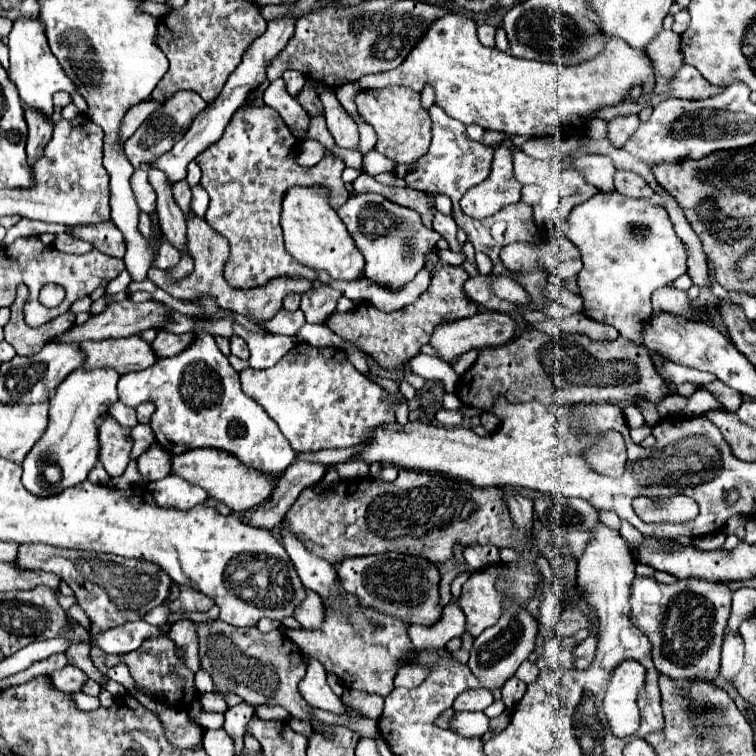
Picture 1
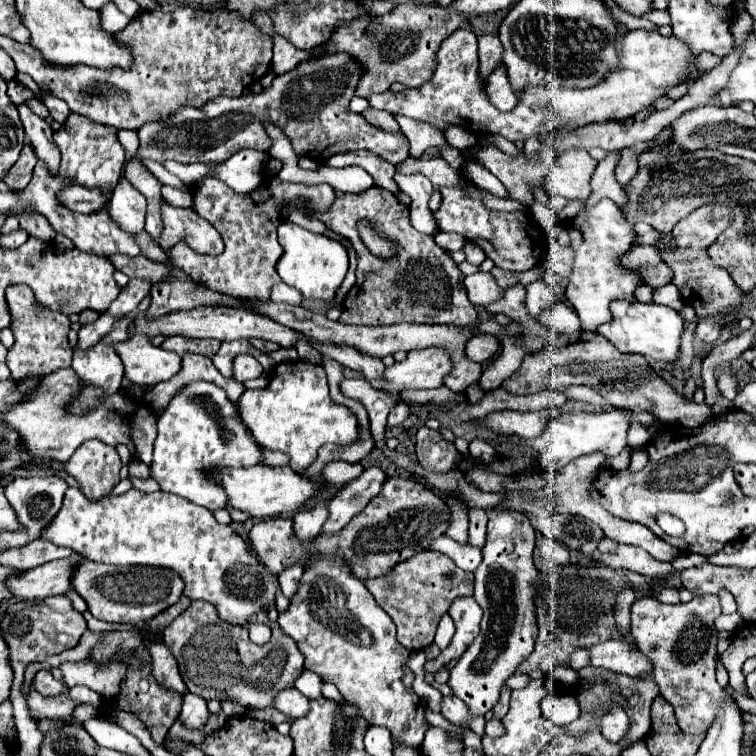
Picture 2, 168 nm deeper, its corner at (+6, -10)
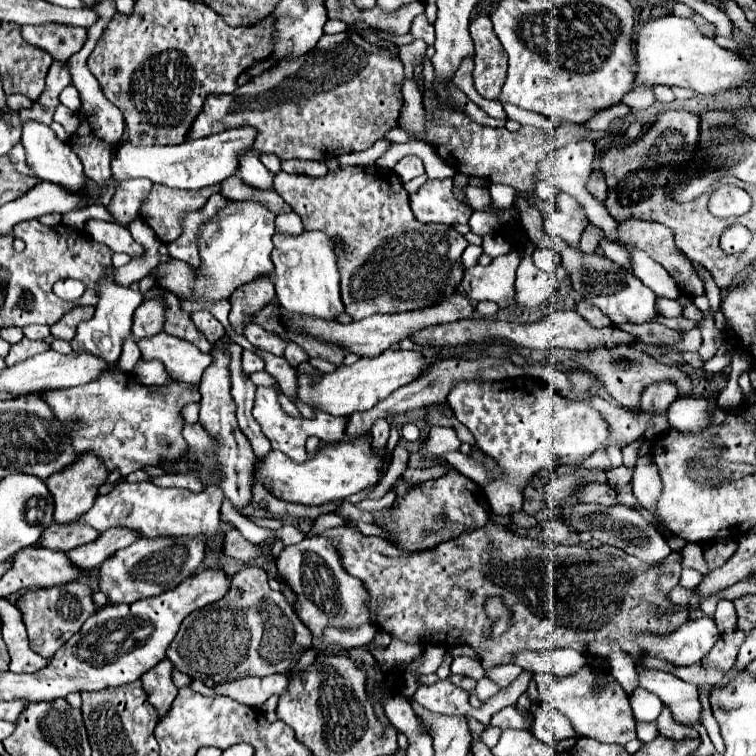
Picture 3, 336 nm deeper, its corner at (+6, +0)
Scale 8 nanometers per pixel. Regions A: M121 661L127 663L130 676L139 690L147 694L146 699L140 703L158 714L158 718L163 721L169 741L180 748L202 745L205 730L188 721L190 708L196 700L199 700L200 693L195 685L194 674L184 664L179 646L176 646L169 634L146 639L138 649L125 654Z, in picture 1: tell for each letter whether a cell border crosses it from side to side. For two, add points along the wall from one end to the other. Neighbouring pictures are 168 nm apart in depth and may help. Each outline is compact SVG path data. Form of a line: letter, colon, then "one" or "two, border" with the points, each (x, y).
A: two, border (147, 696), (150, 695), (169, 708), (184, 710), (187, 713)

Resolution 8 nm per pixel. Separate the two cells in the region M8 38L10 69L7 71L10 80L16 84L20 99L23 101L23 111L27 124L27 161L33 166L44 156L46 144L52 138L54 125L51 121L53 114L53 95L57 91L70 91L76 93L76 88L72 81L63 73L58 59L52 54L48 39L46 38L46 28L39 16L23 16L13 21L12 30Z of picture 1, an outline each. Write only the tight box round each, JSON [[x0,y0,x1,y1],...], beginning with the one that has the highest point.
[[7,16,76,118],[23,104,55,166]]

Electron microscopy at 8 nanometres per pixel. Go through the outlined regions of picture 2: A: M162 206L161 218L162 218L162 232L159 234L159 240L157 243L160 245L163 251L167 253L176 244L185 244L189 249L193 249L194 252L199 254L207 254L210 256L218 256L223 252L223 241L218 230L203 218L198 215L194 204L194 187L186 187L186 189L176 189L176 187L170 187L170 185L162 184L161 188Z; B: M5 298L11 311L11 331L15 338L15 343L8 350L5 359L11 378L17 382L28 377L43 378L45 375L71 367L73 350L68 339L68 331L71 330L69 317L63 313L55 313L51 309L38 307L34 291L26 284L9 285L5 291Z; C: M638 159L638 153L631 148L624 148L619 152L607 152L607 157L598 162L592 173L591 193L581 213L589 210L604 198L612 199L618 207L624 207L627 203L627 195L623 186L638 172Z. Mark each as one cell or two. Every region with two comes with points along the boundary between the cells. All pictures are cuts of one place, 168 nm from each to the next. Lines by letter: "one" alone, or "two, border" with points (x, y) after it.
A: two, border (163, 200), (176, 206), (192, 208)
B: one
C: two, border (619, 151), (614, 175), (615, 179), (622, 186)

